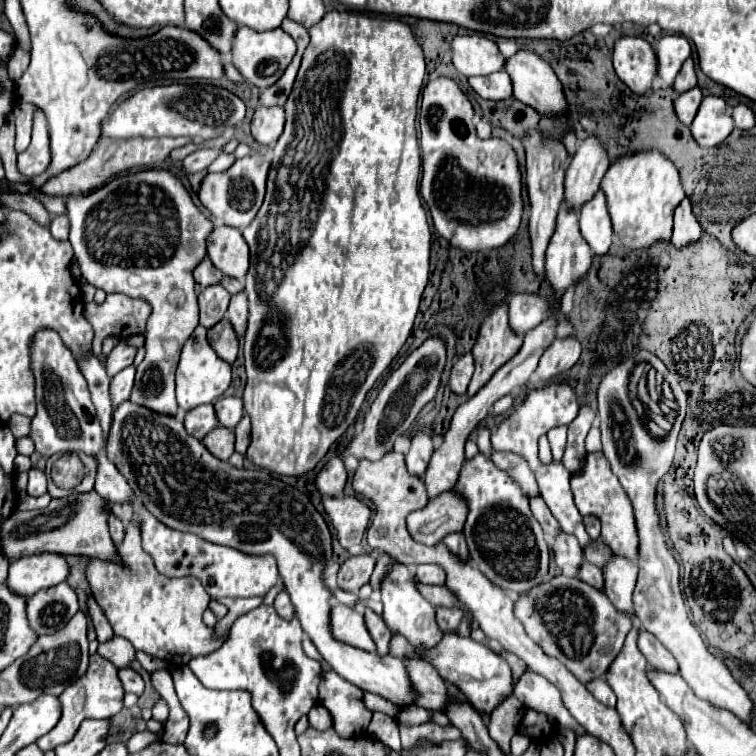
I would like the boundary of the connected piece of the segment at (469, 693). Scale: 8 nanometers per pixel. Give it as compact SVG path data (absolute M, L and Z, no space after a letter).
M444 631L440 643L426 649L424 655L434 665L442 681L460 689L470 705L480 713L490 713L512 693L512 675L504 659L490 651L486 645L476 643L470 637L460 637L458 631Z

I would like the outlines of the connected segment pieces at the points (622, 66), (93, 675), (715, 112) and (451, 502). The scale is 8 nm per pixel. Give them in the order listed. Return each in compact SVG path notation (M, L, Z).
M622 37L614 45L614 69L616 75L636 95L652 91L654 79L658 77L658 57L654 47L642 37Z
M92 655L90 657L90 667L88 671L70 687L66 687L66 691L58 697L60 705L62 705L62 717L56 723L56 727L52 731L48 731L46 735L42 735L36 745L46 753L56 749L58 745L68 743L76 731L80 729L80 723L84 719L106 719L106 717L114 717L120 709L122 709L122 697L124 697L124 689L122 683L118 679L118 669L104 657L100 655Z
M704 97L698 115L694 117L690 131L694 141L700 147L716 147L724 143L724 139L732 133L734 123L730 117L730 107L722 97Z
M454 489L438 495L428 503L428 507L414 511L408 515L408 531L410 535L424 543L434 545L444 539L444 535L452 531L462 531L464 521L468 515L466 499Z

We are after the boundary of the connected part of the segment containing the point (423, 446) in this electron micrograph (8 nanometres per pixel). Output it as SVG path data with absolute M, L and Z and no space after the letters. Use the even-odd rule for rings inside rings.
M416 433L412 437L412 447L406 455L408 471L422 479L422 475L426 473L426 465L432 459L432 453L434 453L434 443L432 443L430 433Z

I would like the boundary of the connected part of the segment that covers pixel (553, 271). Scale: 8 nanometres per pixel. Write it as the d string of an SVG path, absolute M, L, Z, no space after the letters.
M562 211L558 213L558 227L550 239L550 247L546 251L546 273L548 273L548 283L554 291L554 303L562 303L562 297L566 295L566 291L574 285L578 285L588 269L592 265L592 251L586 245L586 241L582 239L580 231L578 231L578 215L570 215L570 211Z

